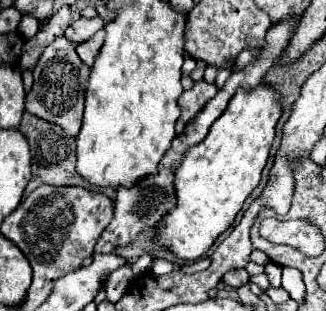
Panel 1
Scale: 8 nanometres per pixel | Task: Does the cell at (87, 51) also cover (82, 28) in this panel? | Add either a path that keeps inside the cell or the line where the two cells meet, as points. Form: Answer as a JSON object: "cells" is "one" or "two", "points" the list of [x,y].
{"cells":"two","points":[[76,46],[88,41],[95,33],[104,29]]}

